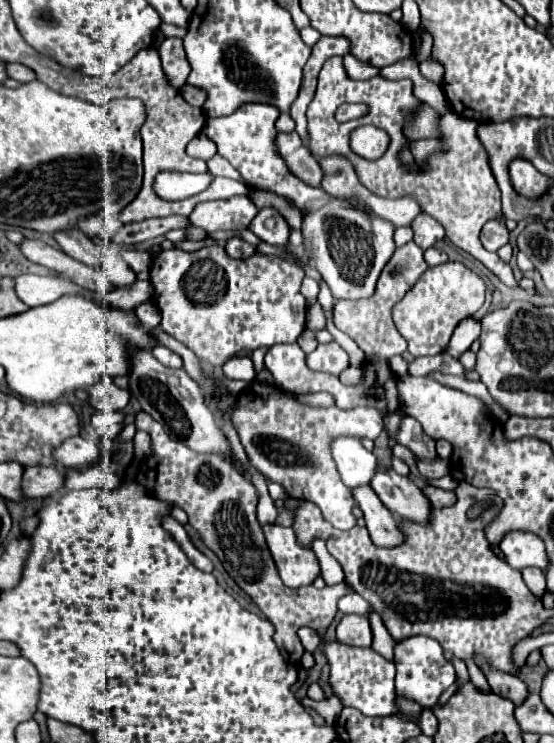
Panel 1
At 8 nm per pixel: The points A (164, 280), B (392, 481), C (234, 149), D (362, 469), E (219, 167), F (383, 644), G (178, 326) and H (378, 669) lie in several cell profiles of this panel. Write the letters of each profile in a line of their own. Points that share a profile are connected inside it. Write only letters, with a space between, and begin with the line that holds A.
A G
B
C
D
E
F
H

